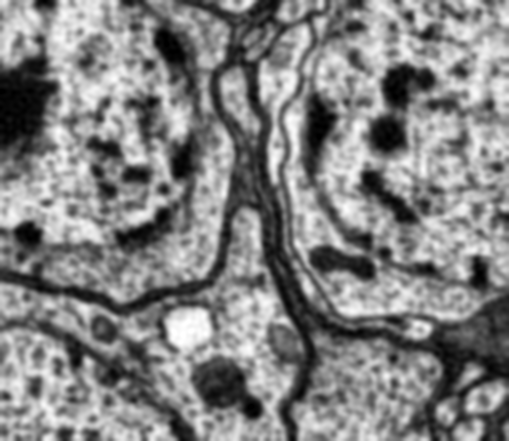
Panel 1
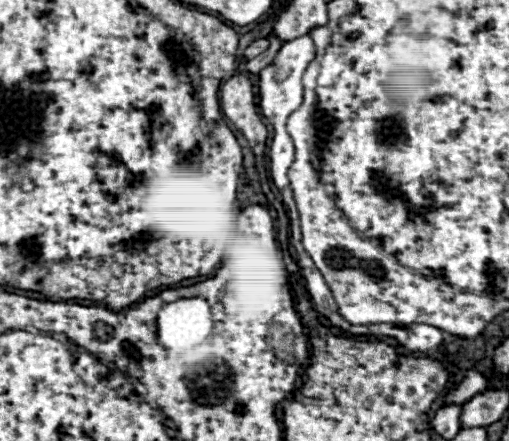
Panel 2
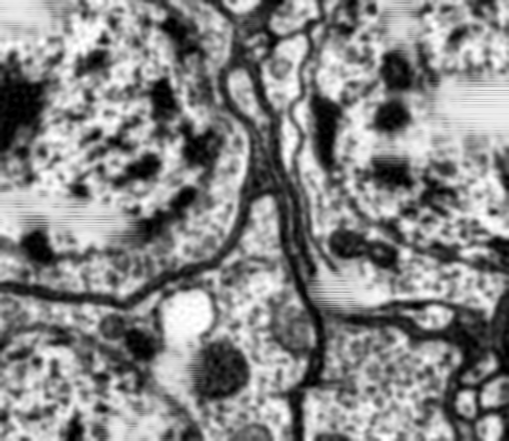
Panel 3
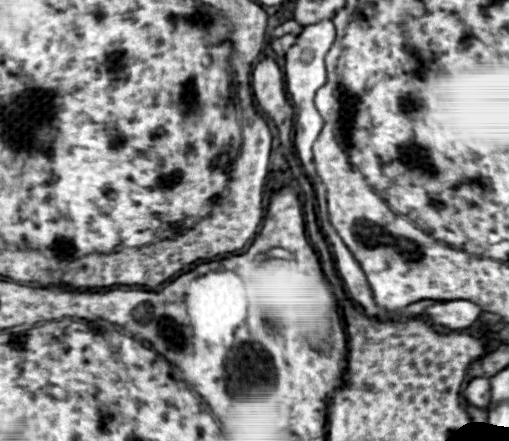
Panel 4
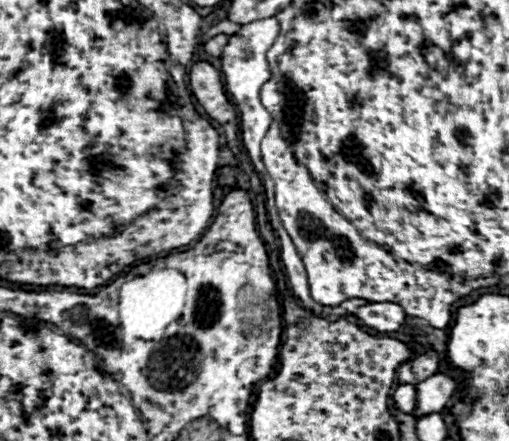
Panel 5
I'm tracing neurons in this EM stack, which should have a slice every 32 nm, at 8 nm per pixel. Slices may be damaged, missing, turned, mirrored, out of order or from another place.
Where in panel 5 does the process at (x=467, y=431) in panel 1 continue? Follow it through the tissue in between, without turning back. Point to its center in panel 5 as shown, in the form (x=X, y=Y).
(x=432, y=429)

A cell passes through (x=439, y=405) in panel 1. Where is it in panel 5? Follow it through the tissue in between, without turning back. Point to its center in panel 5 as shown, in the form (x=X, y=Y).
(x=405, y=398)

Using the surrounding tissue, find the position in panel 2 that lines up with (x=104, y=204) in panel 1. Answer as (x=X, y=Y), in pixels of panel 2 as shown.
(x=106, y=211)

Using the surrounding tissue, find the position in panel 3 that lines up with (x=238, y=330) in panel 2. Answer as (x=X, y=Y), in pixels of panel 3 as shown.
(x=242, y=319)

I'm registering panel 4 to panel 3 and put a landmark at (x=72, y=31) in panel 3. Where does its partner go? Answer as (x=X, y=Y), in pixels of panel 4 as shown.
(x=86, y=35)

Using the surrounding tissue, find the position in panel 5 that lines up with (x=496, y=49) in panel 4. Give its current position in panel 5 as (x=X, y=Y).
(x=453, y=58)

